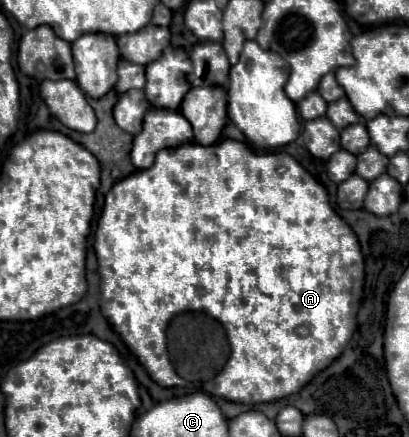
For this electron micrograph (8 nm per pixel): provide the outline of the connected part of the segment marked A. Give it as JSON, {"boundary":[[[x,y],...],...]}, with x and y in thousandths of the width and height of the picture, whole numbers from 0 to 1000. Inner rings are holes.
{"boundary":[[[567,318],[509,336],[450,327],[386,346],[367,387],[328,391],[279,419],[264,437],[230,538],[230,574],[249,638],[249,721],[328,803],[367,863],[396,886],[465,886],[499,899],[518,895],[518,904],[572,922],[670,922],[733,895],[773,854],[797,844],[841,803],[866,757],[861,707],[870,707],[866,680],[875,675],[866,638],[890,638],[880,556],[851,510],[807,474],[802,442],[782,414],[753,391],[743,396],[743,382],[704,350],[621,350],[601,327]]]}

